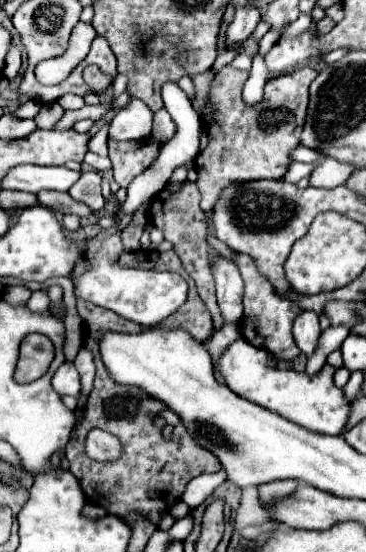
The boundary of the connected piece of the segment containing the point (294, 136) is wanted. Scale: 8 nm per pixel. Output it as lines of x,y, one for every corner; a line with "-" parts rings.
306,66
271,79
265,85
263,101
253,107
247,105
241,95
243,85
249,79
249,71
227,67
215,75
209,93
215,113
201,119
201,125
209,133
211,141
195,159
195,171
199,175
197,187
201,191
203,211
209,213
221,189
233,181
283,179
291,165
291,151
301,143
301,131
309,103
309,85
317,75
317,71

